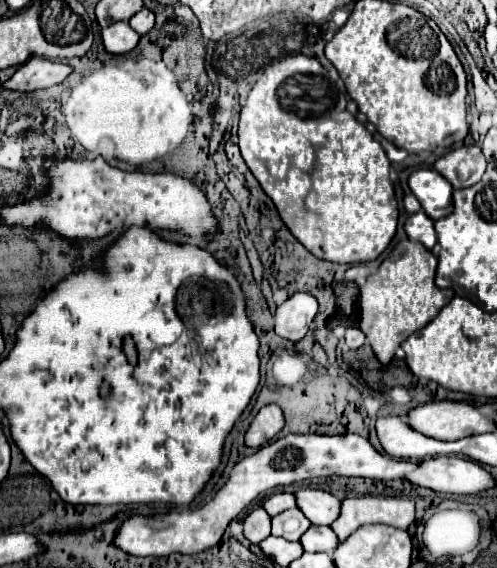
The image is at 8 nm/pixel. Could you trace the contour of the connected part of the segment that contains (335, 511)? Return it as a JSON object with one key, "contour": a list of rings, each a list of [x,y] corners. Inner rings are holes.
{"contour":[[[302,487],[294,493],[296,507],[312,525],[330,525],[340,515],[340,499],[322,489]]]}

